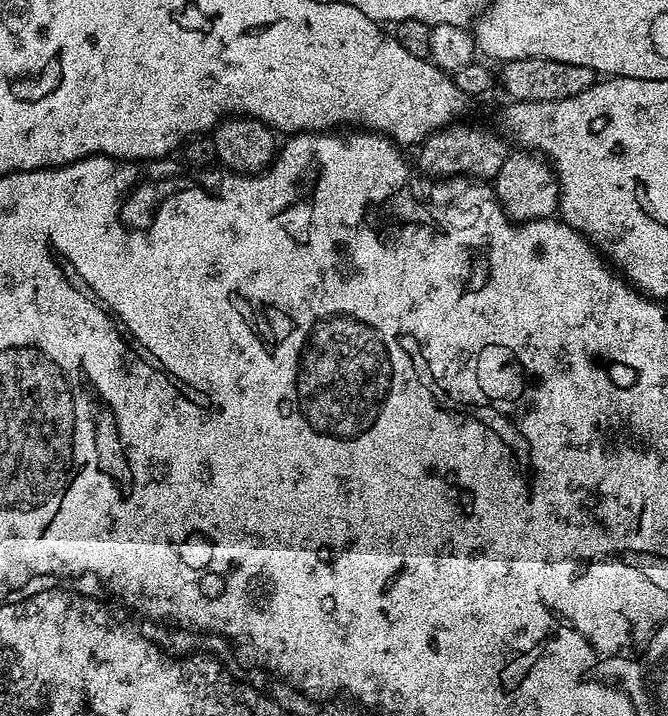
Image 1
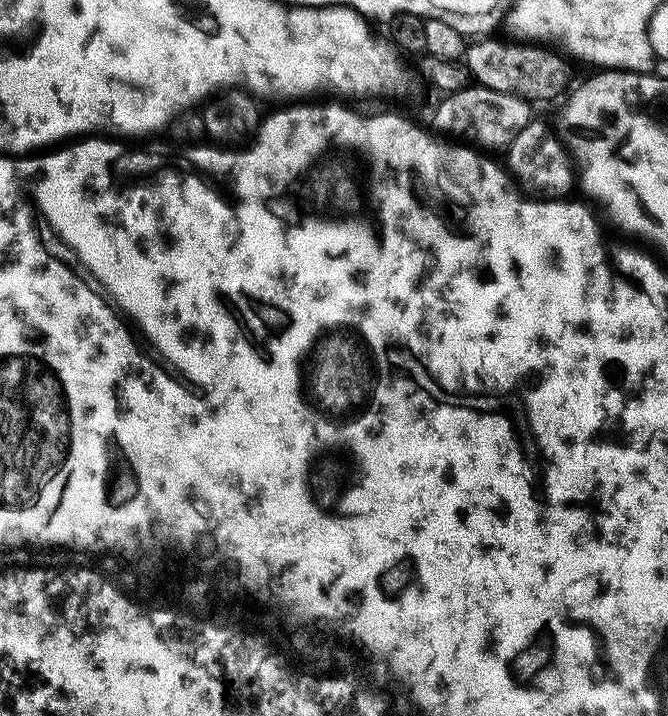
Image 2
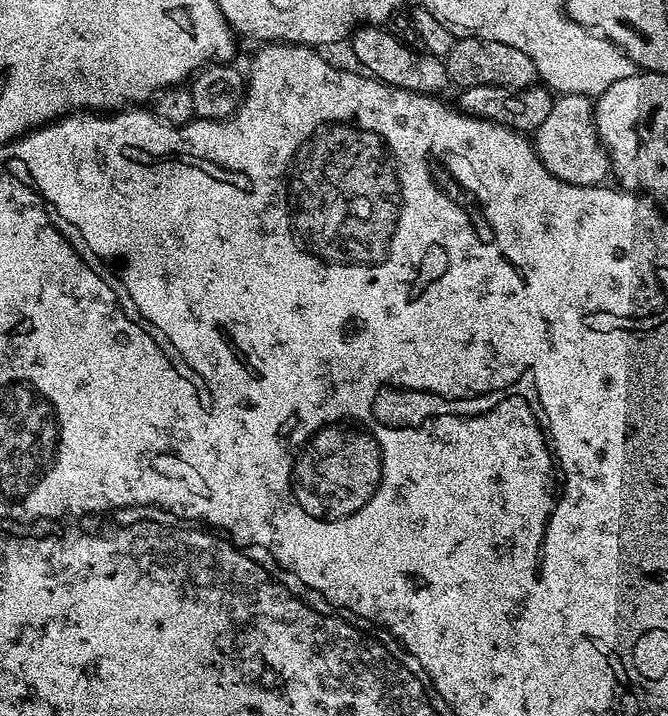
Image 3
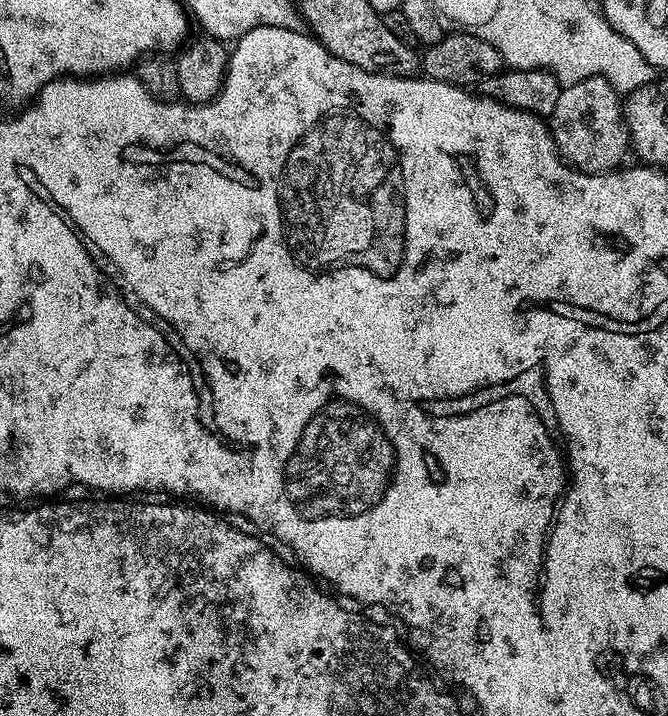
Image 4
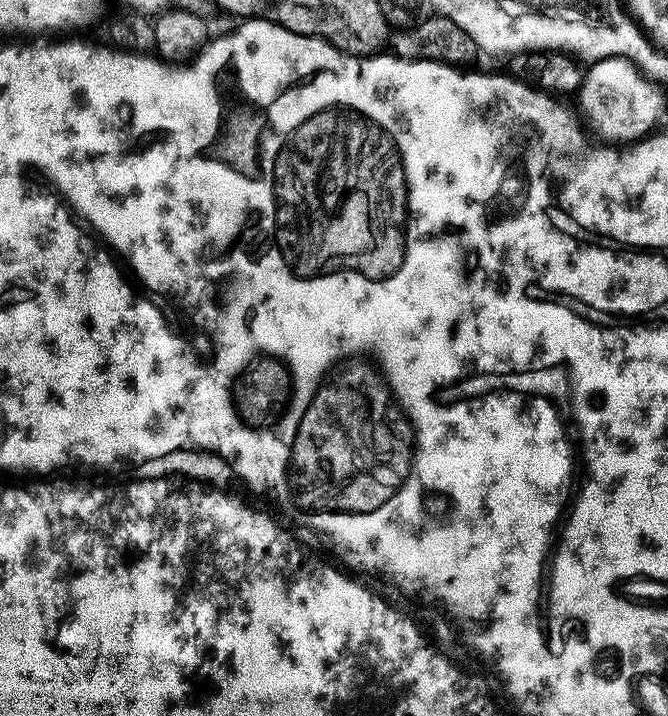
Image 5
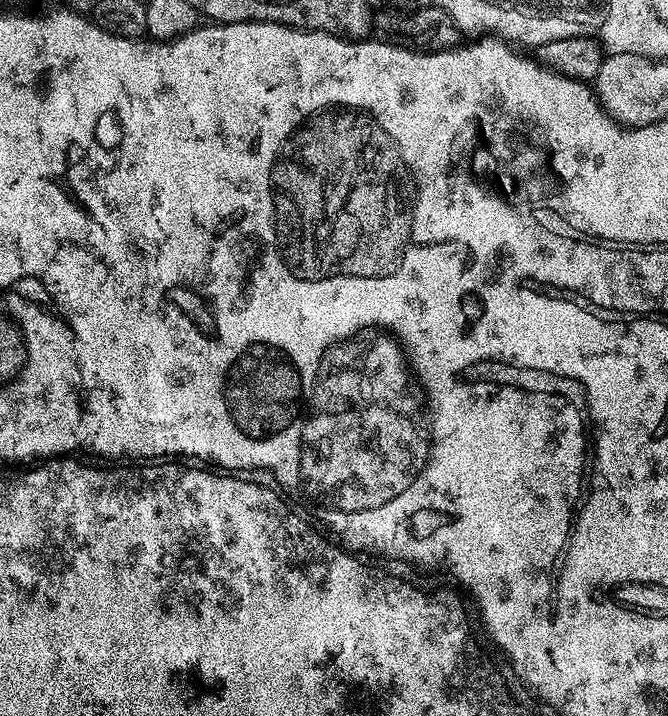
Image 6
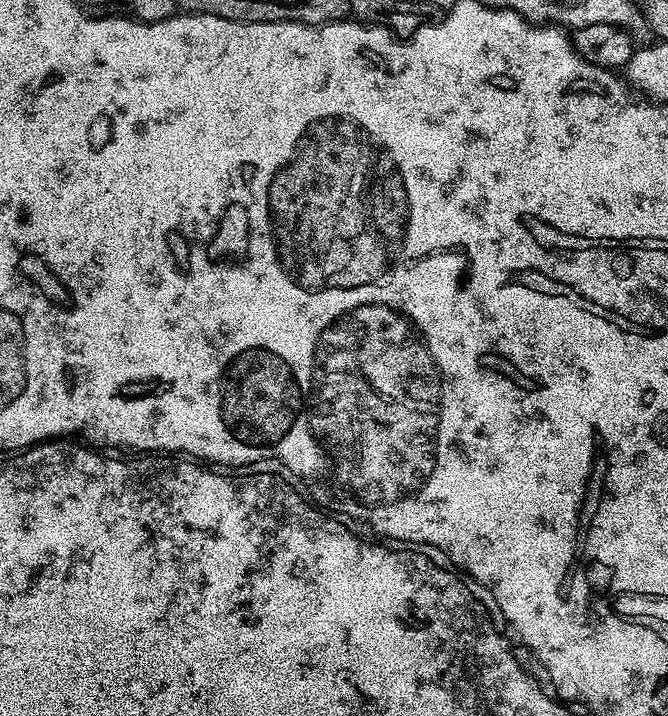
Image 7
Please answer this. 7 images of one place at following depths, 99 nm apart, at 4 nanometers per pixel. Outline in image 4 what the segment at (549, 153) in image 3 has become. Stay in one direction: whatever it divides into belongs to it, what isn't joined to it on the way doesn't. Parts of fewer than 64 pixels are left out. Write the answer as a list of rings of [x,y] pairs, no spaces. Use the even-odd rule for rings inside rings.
[[[591,76],[577,84],[561,87],[558,106],[550,117],[552,136],[560,155],[581,172],[611,172],[621,167],[630,137],[621,93],[603,76]]]

